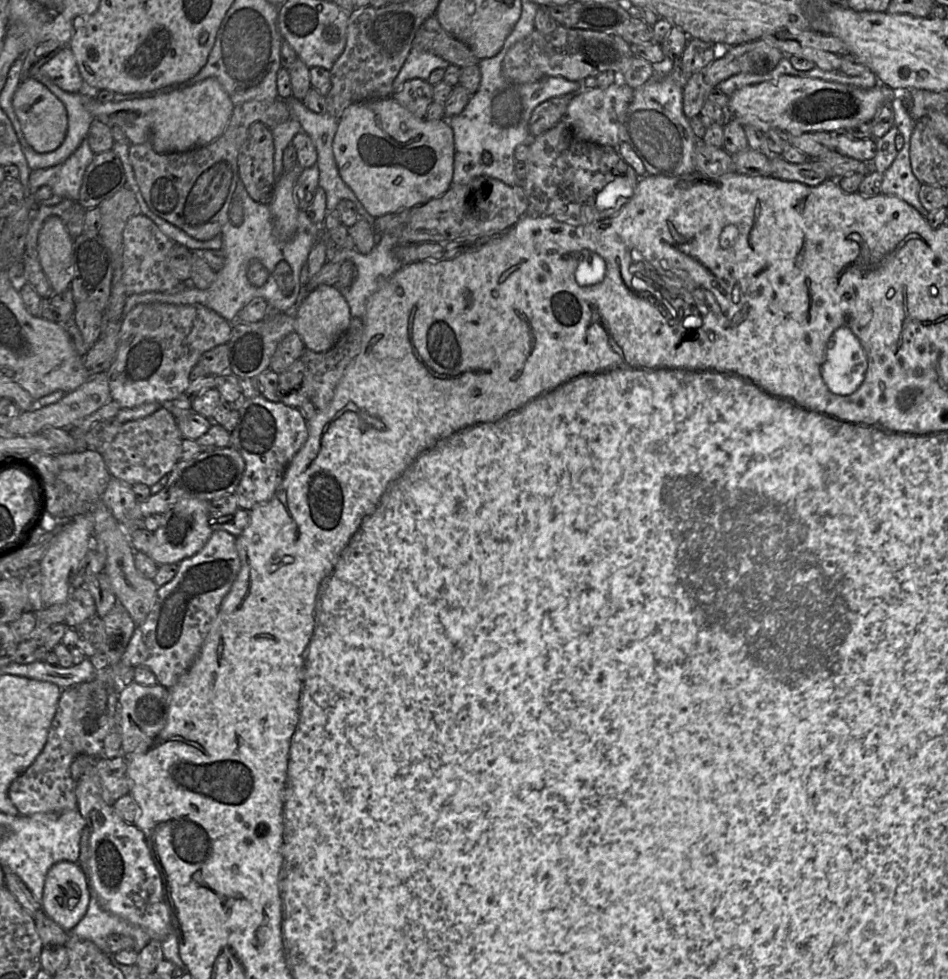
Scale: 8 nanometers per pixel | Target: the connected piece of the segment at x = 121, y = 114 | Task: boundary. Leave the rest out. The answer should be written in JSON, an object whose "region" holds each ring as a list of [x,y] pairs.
{"region":[[[215,78],[150,98],[103,103],[94,95],[86,103],[86,109],[95,119],[109,127],[119,126],[130,144],[150,141],[158,154],[187,152],[218,139],[228,125],[234,106]]]}

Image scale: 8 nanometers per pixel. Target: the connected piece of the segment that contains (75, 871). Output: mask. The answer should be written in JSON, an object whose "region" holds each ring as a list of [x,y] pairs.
{"region":[[[60,861],[49,869],[41,905],[61,928],[71,931],[81,921],[90,897],[87,875],[78,863]]]}

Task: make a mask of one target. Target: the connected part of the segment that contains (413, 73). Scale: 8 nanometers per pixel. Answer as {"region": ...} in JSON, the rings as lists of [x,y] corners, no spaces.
{"region":[[[412,47],[406,61],[393,82],[393,93],[398,91],[408,80],[415,78],[427,80],[433,70],[436,68],[446,69],[449,65],[450,63],[448,61],[433,53]]]}

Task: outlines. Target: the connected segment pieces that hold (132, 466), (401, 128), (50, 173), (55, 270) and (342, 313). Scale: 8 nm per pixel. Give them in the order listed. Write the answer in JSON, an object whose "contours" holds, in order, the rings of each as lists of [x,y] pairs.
{"contours":[[[[162,405],[154,413],[122,424],[114,439],[104,447],[101,455],[112,477],[129,485],[143,483],[149,487],[164,475],[170,474],[180,461],[183,436],[169,405]]],[[[391,96],[360,101],[346,108],[339,119],[333,153],[341,178],[375,218],[425,204],[442,196],[452,184],[455,143],[448,120],[418,118]]],[[[85,138],[77,150],[65,162],[49,168],[31,170],[29,187],[30,193],[35,197],[35,203],[37,204],[37,193],[43,186],[50,187],[52,191],[52,196],[42,202],[46,206],[55,206],[64,200],[78,202],[84,173],[94,156],[95,154]]],[[[58,216],[48,217],[38,235],[38,260],[55,294],[71,286],[74,276],[74,239]]],[[[321,284],[309,290],[297,311],[292,310],[294,331],[300,336],[306,348],[314,352],[331,349],[346,332],[351,322],[350,306],[337,286]]]]}

